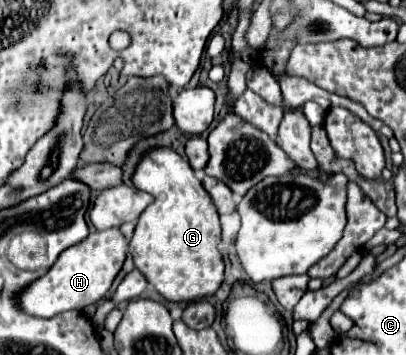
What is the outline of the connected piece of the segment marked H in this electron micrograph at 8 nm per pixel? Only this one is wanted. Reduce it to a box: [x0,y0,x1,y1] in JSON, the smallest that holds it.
[20,228,128,318]

